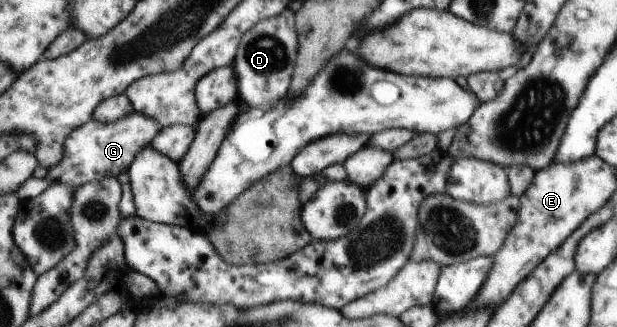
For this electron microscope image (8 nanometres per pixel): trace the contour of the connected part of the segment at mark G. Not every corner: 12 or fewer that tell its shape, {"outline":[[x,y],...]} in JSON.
{"outline":[[133,111],[65,138],[46,178],[79,187],[128,171],[163,129]]}

